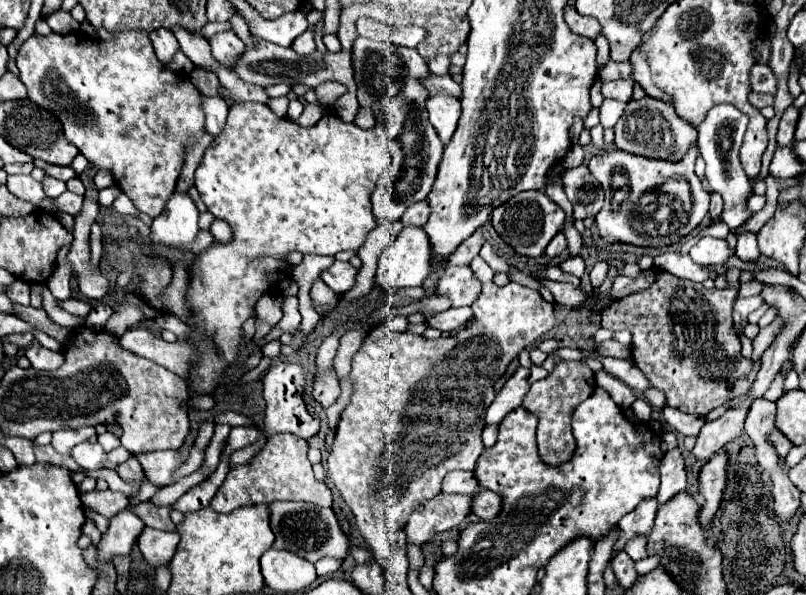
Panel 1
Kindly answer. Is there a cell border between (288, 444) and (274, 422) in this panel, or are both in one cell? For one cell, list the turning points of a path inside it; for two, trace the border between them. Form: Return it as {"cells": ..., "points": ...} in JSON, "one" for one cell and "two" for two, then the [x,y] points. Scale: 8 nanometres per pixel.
{"cells":"two","points":[[237,465],[250,461],[251,457],[254,457],[255,453],[258,453],[259,449],[263,448],[263,445],[271,435],[290,433],[308,441]]}

